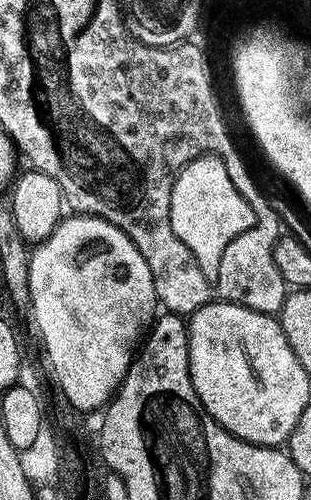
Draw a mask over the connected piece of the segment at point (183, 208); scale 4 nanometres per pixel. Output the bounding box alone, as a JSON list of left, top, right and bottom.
[172,157,258,291]

